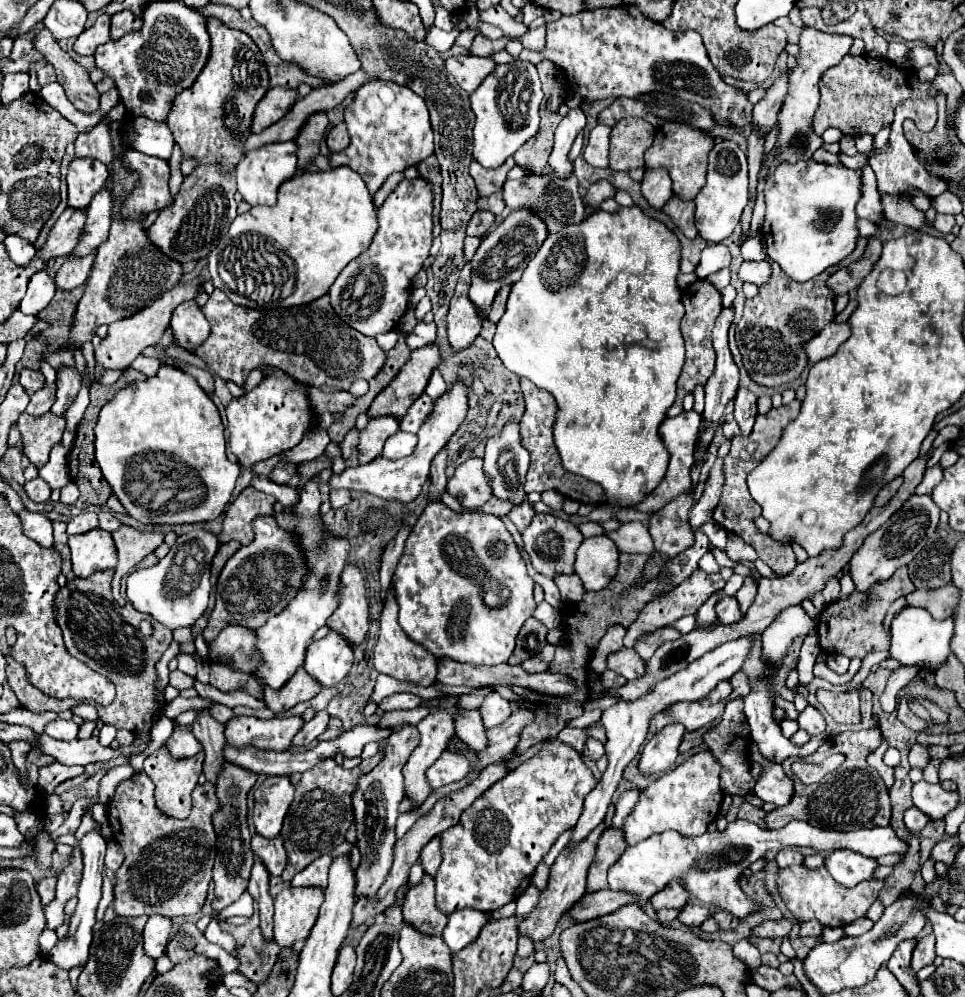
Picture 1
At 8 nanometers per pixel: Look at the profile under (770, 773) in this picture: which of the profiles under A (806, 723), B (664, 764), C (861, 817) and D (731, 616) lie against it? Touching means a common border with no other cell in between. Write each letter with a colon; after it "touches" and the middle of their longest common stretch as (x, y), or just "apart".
A: apart
B: apart
C: touches (791, 794)
D: apart

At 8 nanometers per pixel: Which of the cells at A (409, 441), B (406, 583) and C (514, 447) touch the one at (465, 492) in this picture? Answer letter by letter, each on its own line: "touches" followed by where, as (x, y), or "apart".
A: apart
B: touches (471, 510)
C: touches (488, 477)

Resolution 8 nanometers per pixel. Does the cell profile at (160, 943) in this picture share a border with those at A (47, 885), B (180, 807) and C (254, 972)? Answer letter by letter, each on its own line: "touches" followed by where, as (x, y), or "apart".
A: apart
B: apart
C: apart

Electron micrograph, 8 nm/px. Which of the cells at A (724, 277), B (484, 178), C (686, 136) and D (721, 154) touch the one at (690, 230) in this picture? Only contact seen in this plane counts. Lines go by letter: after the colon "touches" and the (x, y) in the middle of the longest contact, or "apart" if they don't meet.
A: apart
B: apart
C: touches (682, 197)
D: touches (694, 217)

